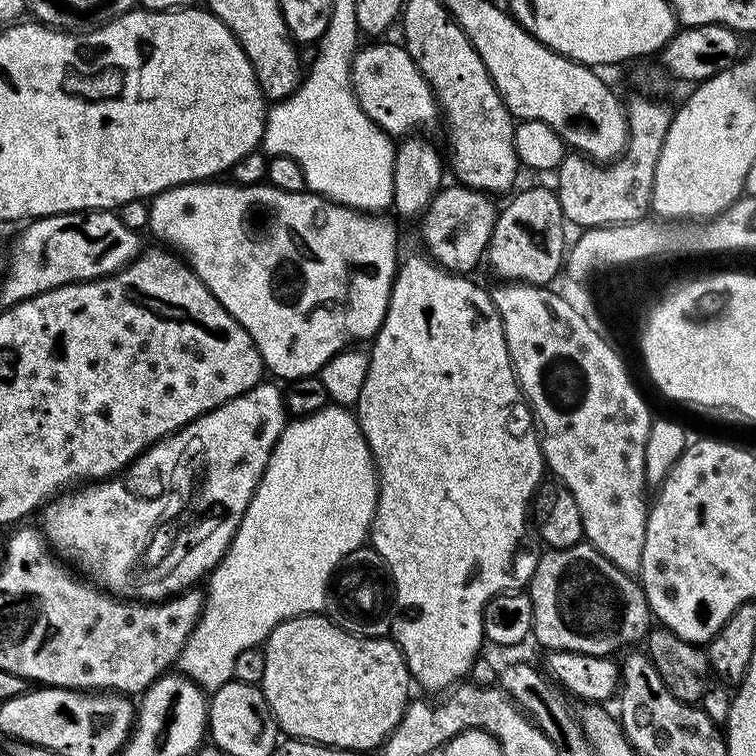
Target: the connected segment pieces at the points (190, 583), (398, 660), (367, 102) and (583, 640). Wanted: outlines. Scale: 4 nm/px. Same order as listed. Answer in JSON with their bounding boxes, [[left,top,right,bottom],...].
[[42,382,286,602],[262,614,410,754],[352,42,438,138],[526,542,654,657]]

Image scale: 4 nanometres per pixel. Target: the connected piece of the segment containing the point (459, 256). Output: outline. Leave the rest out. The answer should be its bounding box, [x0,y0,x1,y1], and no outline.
[419,187,498,274]

